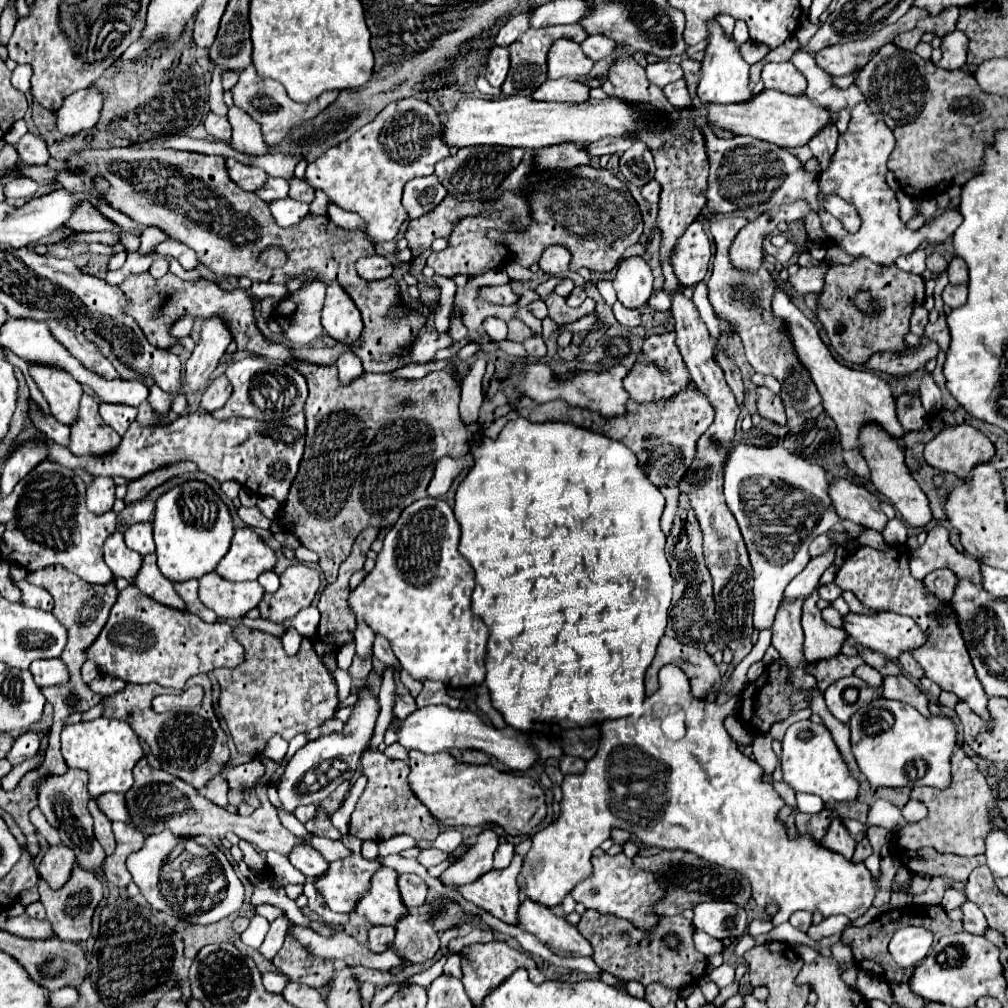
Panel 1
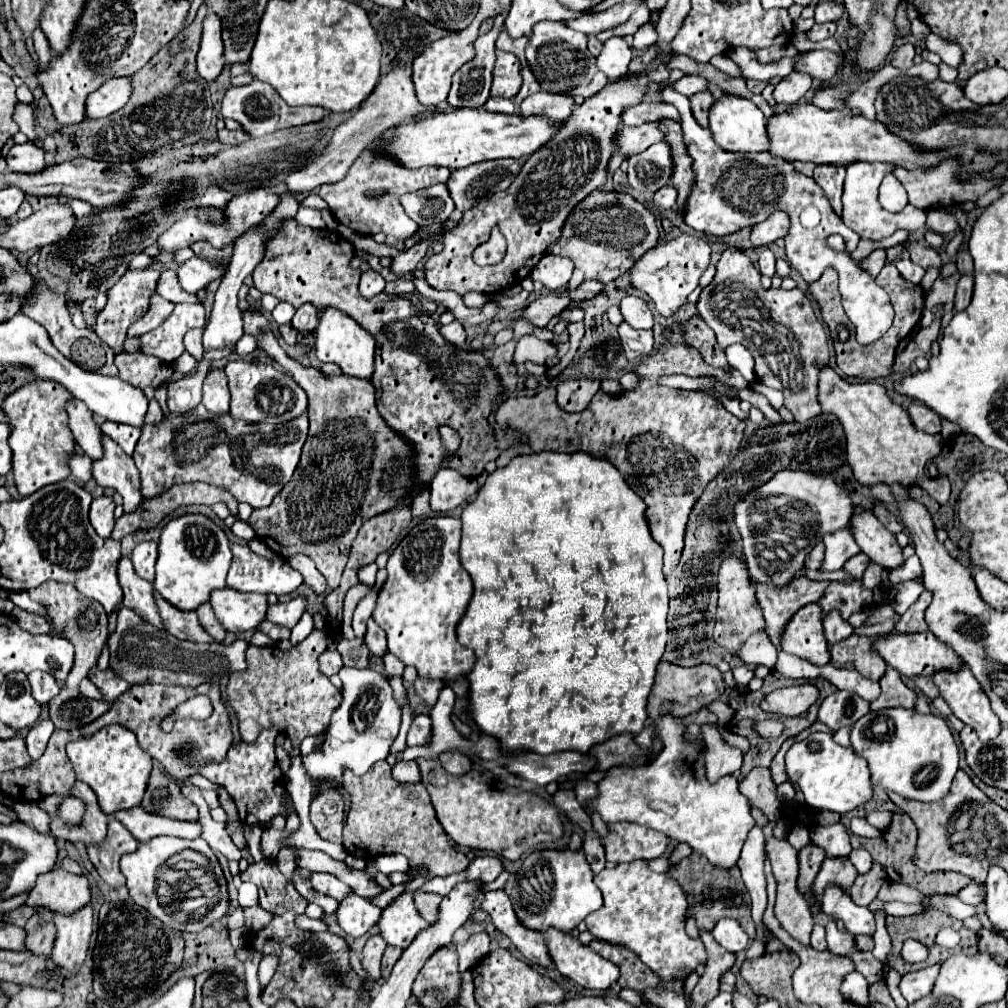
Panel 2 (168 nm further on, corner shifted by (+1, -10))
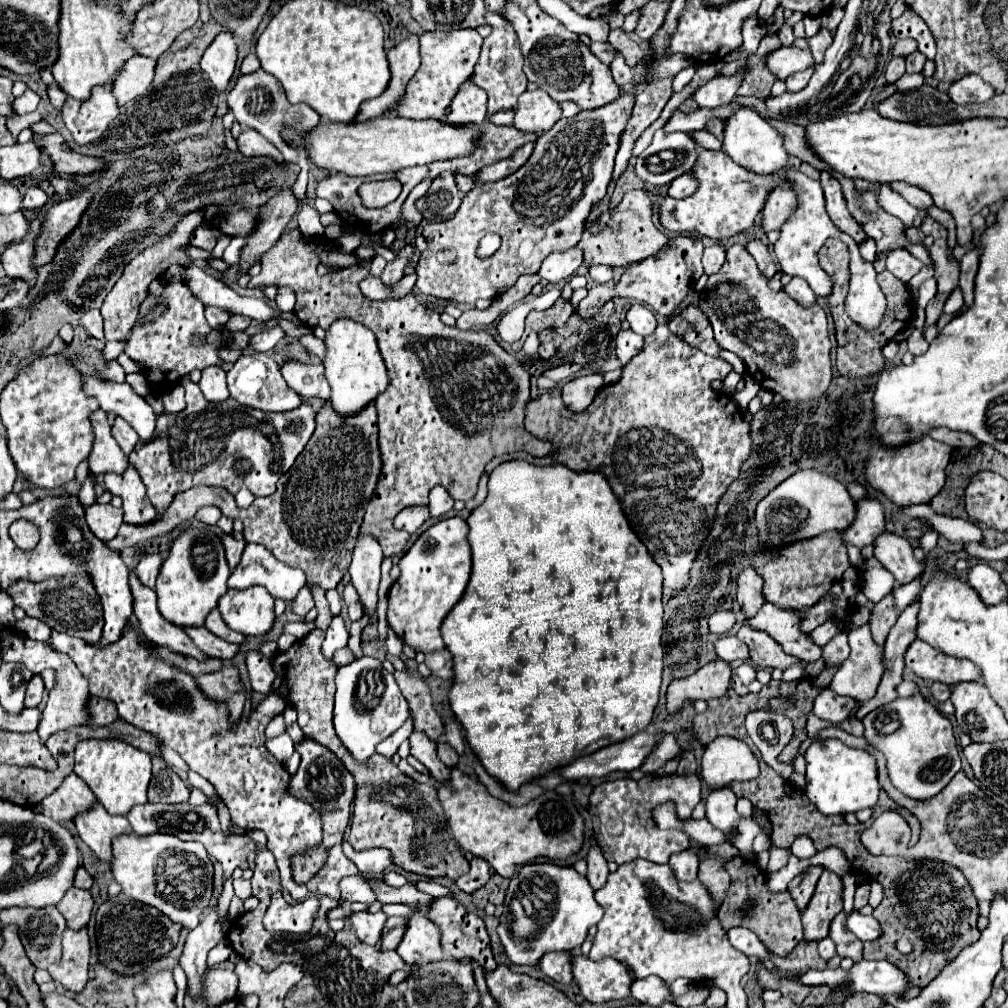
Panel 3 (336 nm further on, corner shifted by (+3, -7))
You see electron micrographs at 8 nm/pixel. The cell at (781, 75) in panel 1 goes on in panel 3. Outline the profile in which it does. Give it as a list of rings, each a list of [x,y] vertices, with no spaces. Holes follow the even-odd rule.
[[[809,68],[809,70],[803,70],[803,72],[797,72],[797,74],[789,76],[789,78],[785,80],[787,90],[789,90],[789,92],[799,92],[801,88],[805,88],[805,86],[807,86],[807,82],[809,82],[809,78],[811,78],[811,76],[813,76],[813,68]]]

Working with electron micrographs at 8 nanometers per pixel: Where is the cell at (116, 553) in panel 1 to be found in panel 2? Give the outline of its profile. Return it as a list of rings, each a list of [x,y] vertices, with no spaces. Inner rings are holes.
[[[121,557],[119,561],[119,583],[123,587],[123,605],[131,611],[135,611],[143,621],[155,625],[157,629],[165,629],[163,619],[155,605],[155,589],[149,581],[135,575],[133,563],[129,557]]]

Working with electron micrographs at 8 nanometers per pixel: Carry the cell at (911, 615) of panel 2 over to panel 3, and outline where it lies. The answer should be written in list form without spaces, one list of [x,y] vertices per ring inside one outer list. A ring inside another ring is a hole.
[[[911,602],[899,614],[895,626],[891,628],[889,638],[885,642],[885,672],[881,678],[879,690],[869,702],[863,702],[859,706],[859,710],[855,712],[859,720],[867,716],[871,710],[887,702],[893,702],[897,698],[897,686],[903,680],[903,654],[907,646],[915,640],[915,632],[917,632],[917,608],[919,608],[919,602]]]

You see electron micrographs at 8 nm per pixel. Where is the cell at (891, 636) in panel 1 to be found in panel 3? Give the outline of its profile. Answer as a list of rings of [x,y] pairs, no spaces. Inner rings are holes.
[[[913,640],[905,652],[905,666],[915,672],[915,676],[923,680],[943,682],[943,684],[957,684],[979,680],[981,672],[975,668],[973,662],[947,656],[933,646],[925,644],[923,640]]]

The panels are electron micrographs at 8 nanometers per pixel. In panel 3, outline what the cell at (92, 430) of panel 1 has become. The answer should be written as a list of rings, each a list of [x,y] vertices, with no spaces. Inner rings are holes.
[[[129,464],[125,468],[123,474],[105,474],[105,488],[123,498],[123,520],[127,524],[145,524],[145,522],[153,522],[155,520],[155,508],[153,504],[149,504],[147,494],[145,494],[145,484],[141,480],[141,476],[137,476],[137,470],[133,468],[133,464]]]

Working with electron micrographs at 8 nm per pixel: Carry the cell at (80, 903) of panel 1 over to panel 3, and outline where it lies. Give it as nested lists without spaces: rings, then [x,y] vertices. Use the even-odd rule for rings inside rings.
[[[67,928],[63,932],[63,956],[57,964],[49,966],[49,974],[61,982],[71,992],[81,992],[89,980],[89,938],[87,928],[73,932]]]

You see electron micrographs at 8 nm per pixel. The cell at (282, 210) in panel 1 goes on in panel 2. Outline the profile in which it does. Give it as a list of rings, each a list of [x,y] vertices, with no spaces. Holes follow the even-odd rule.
[[[299,207],[297,211],[297,217],[295,217],[299,223],[303,225],[309,225],[313,229],[323,229],[325,227],[325,221],[321,217],[321,211],[319,209],[311,209],[311,207]]]

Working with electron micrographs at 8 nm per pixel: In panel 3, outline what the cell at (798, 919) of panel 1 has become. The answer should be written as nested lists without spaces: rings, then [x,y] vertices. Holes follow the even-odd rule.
[[[827,936],[825,940],[819,940],[817,942],[819,944],[819,956],[823,958],[823,960],[829,960],[829,958],[833,958],[837,952],[835,952],[835,944],[833,944],[833,940]]]

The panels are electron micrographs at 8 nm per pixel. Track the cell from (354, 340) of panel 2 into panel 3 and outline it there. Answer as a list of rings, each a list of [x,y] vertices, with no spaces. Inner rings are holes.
[[[349,318],[333,320],[331,328],[325,332],[325,376],[331,386],[331,404],[341,416],[359,412],[365,404],[375,400],[389,384],[383,358],[379,354],[375,336],[363,324]]]

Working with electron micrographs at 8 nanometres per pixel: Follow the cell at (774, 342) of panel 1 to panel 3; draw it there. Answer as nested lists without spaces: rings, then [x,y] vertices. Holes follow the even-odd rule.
[[[731,246],[727,250],[725,264],[713,276],[709,276],[705,290],[699,296],[699,308],[709,318],[715,340],[721,348],[735,352],[747,366],[751,378],[775,394],[781,394],[787,402],[809,402],[823,396],[831,384],[831,342],[827,336],[827,316],[819,304],[803,306],[793,300],[785,290],[771,290],[767,278],[757,270],[753,256],[745,246]]]

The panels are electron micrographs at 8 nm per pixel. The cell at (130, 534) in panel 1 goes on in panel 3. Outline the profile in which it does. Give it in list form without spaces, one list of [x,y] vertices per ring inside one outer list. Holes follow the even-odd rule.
[[[145,554],[141,556],[137,568],[135,568],[135,574],[139,576],[139,580],[149,586],[149,588],[155,588],[155,578],[159,574],[159,568],[161,568],[161,562],[163,562],[163,556],[161,554]]]

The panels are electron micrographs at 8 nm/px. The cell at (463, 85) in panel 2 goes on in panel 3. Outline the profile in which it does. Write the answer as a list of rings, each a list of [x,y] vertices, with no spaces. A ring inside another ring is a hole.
[[[471,76],[471,80],[465,80],[465,84],[461,84],[461,88],[457,90],[457,96],[449,106],[449,114],[445,120],[455,124],[473,122],[481,126],[485,118],[487,118],[487,96],[483,88],[477,88],[477,84],[473,84]]]

